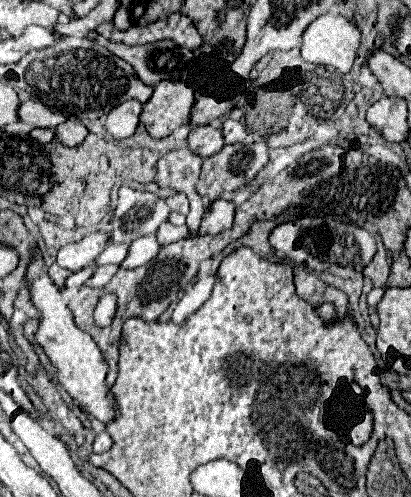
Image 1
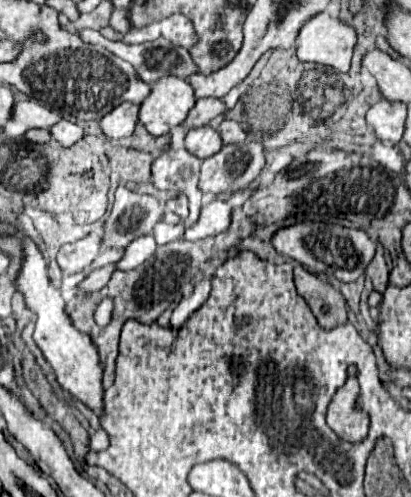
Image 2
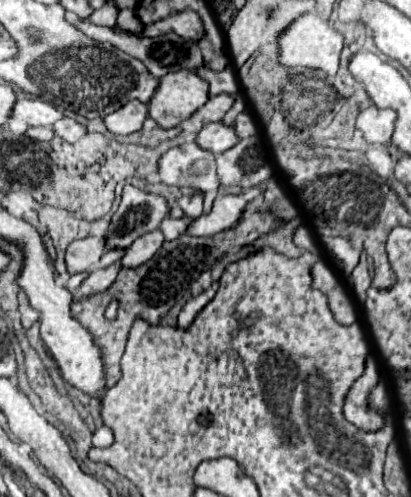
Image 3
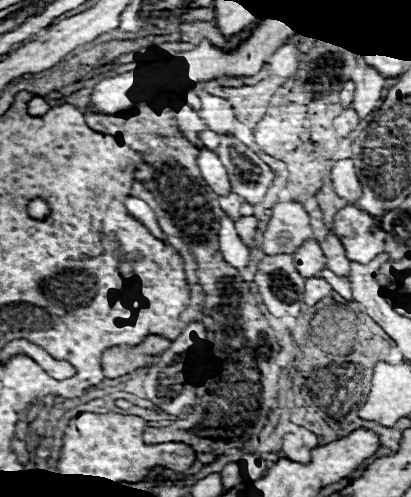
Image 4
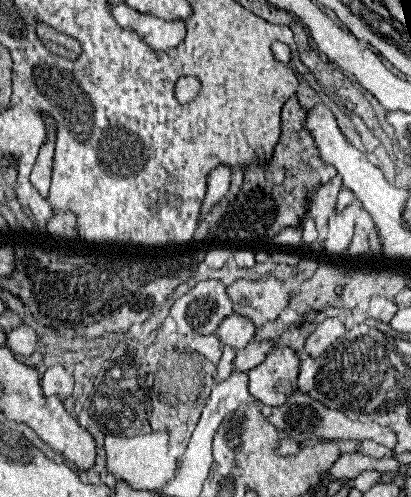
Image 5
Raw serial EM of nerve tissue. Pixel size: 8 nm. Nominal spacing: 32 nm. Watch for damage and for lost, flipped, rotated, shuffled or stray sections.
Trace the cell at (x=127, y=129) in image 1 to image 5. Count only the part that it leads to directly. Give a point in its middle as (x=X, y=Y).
(x=325, y=332)

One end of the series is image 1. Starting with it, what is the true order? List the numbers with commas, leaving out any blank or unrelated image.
1, 2, 3, 4, 5

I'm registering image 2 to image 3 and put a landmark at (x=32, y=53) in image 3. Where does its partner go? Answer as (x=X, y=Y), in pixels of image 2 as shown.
(x=26, y=55)

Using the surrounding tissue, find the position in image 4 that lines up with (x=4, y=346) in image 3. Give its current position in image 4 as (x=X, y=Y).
(x=143, y=26)

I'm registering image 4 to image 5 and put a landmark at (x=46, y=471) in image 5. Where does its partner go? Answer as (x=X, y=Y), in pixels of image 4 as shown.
(x=371, y=480)

